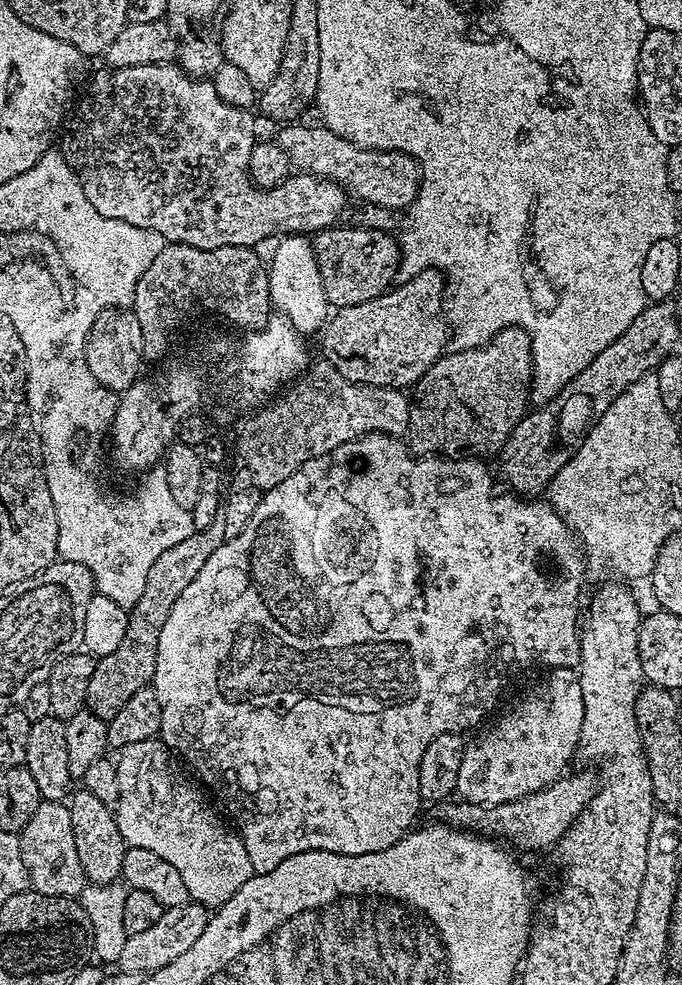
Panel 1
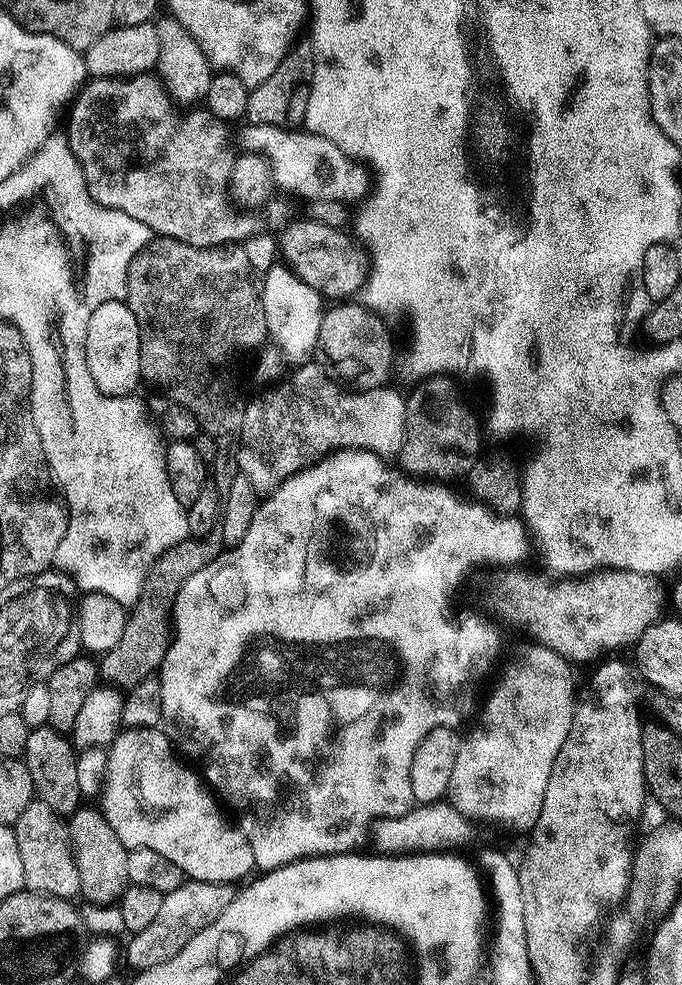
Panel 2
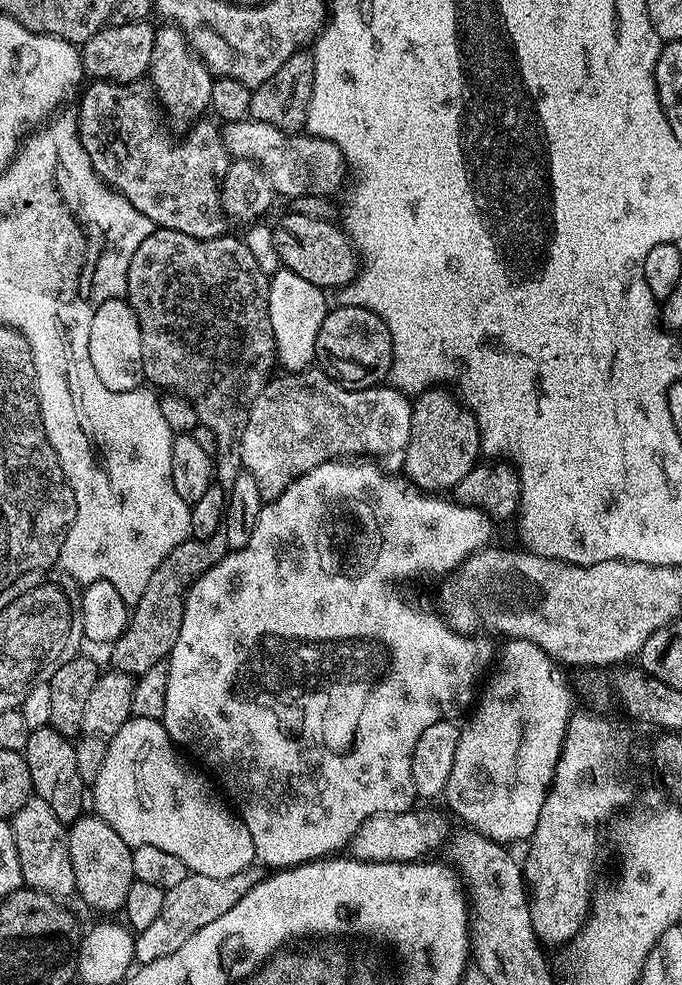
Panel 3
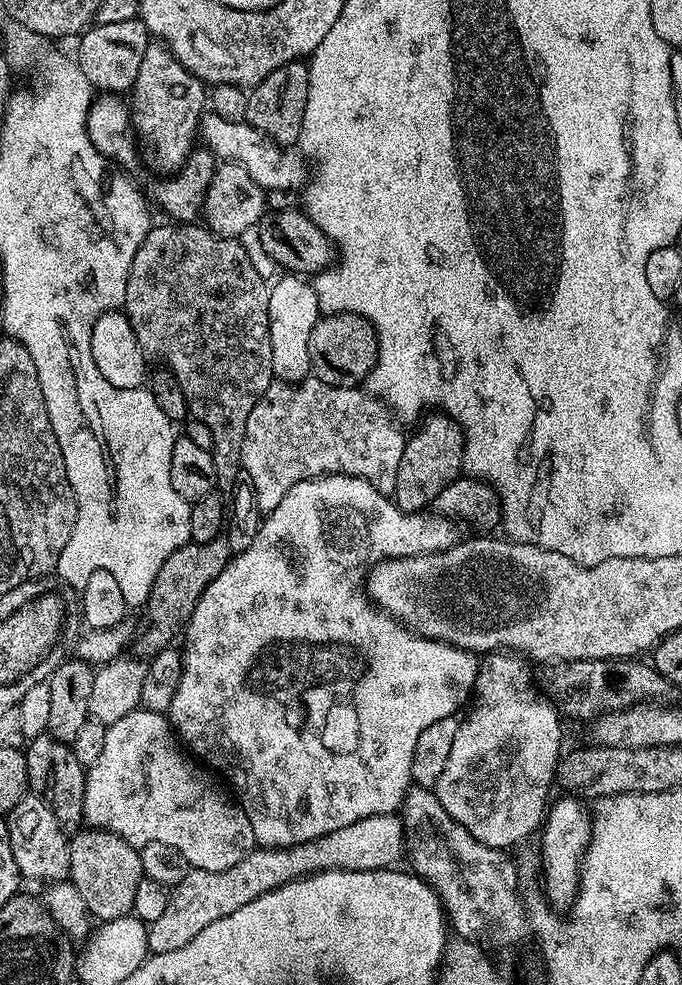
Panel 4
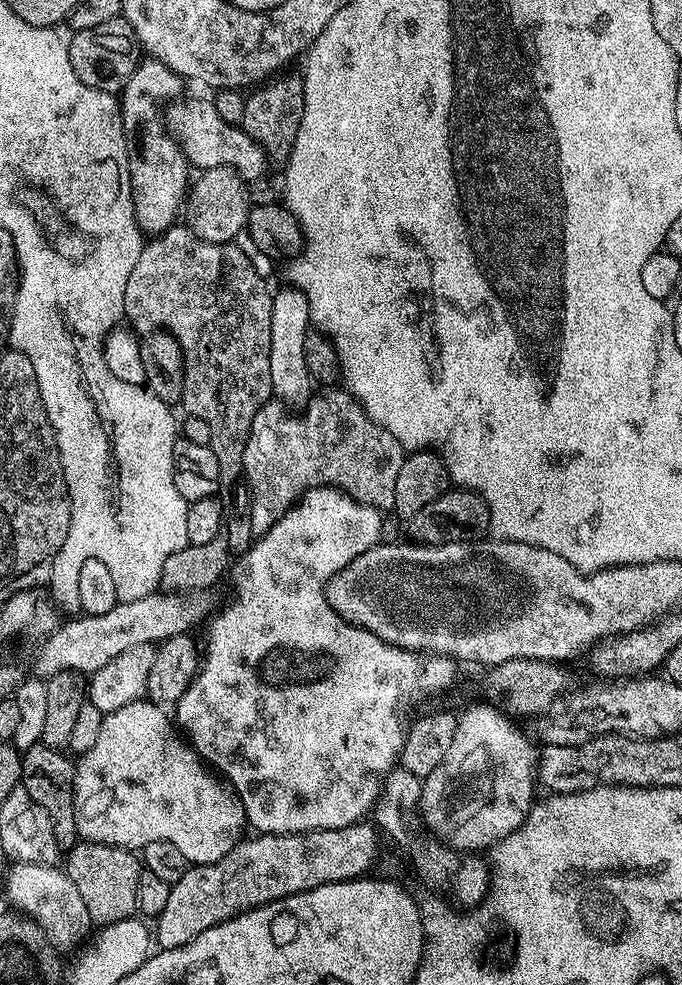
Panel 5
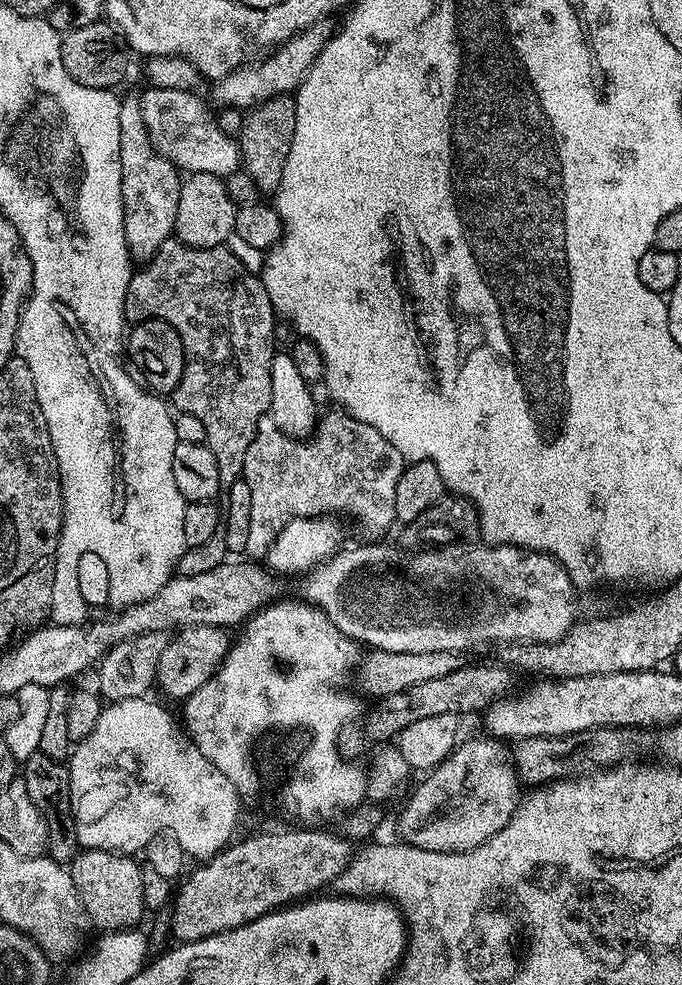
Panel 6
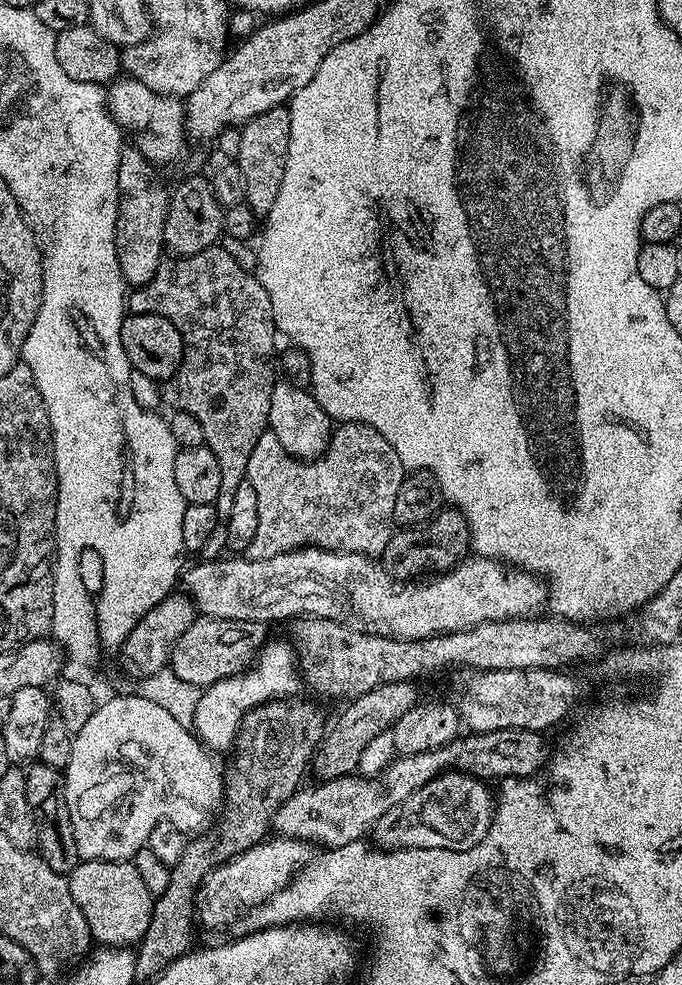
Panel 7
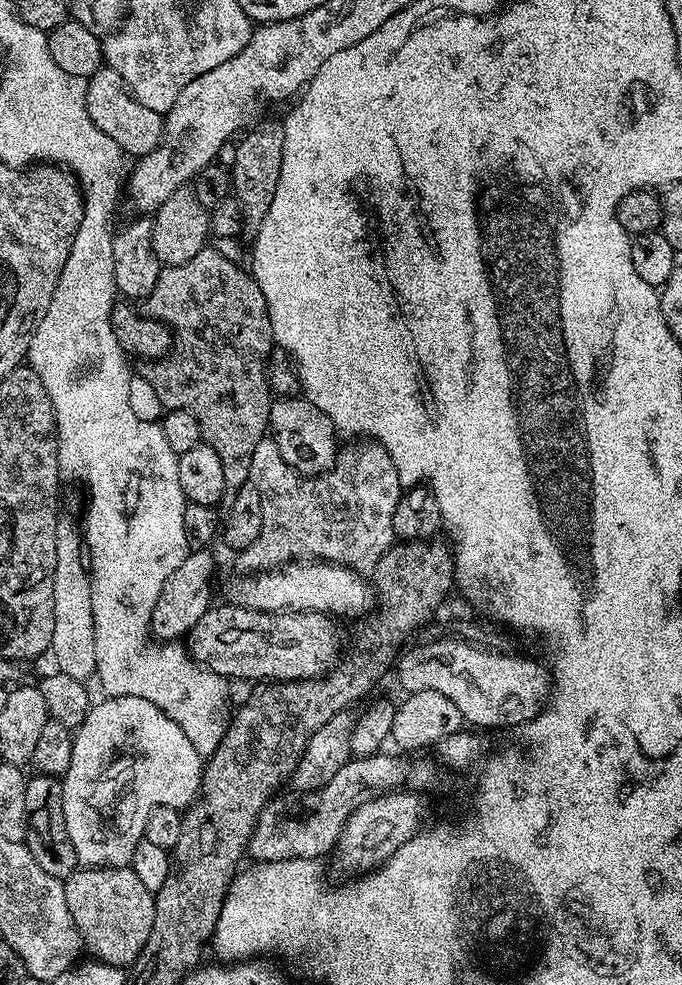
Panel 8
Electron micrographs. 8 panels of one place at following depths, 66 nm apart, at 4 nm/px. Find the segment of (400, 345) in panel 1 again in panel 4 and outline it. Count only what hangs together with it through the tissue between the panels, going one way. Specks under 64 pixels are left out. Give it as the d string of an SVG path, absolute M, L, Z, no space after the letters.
M349 312L321 315L310 330L310 362L315 379L346 388L363 385L376 365L379 345L376 327L366 318Z

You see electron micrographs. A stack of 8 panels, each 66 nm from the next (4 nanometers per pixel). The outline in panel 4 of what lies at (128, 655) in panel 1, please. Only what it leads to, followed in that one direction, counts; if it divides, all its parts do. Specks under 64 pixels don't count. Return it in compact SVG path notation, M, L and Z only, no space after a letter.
M221 533L213 542L193 544L191 542L174 550L158 570L158 577L151 587L150 598L144 605L146 626L144 632L137 633L133 639L132 650L137 657L151 658L169 647L187 625L192 616L198 598L205 592L206 586L218 578L232 557L227 533Z

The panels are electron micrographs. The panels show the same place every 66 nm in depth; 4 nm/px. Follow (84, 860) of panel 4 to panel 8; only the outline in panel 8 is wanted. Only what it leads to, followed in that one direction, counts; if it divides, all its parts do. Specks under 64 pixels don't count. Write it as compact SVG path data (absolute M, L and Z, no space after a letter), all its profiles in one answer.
M131 866L126 868L80 868L71 872L64 881L66 890L66 906L74 918L74 926L80 931L83 947L92 951L91 955L101 964L109 964L115 968L127 969L142 954L142 946L150 938L150 930L154 927L154 906L156 897L146 890L134 874Z

